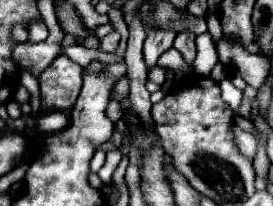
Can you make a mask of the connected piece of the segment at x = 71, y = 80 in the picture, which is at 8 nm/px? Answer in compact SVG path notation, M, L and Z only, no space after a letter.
M59 54L51 66L41 72L41 106L47 110L67 110L75 104L81 90L81 66Z

